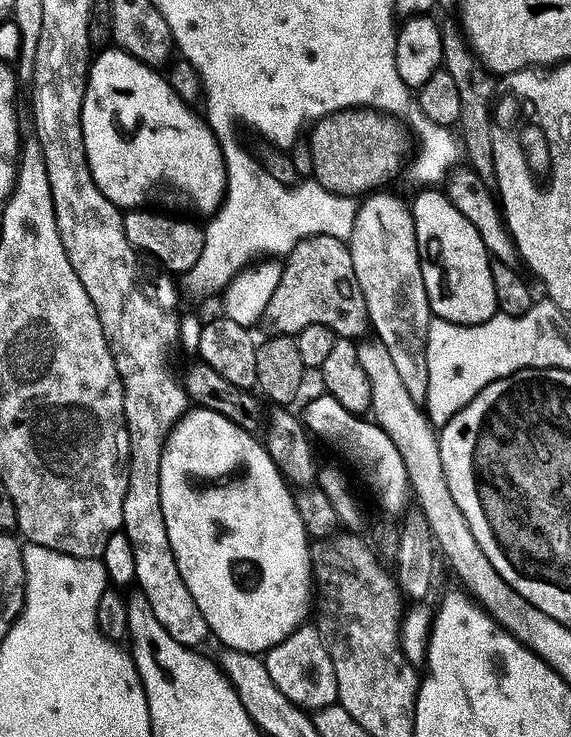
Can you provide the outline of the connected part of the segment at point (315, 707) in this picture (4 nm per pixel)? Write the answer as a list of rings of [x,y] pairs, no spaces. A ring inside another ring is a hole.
[[[305,626],[290,634],[290,638],[286,638],[266,653],[263,662],[278,690],[300,709],[315,714],[324,708],[334,706],[340,699],[334,662],[330,658],[322,634],[315,626]]]

